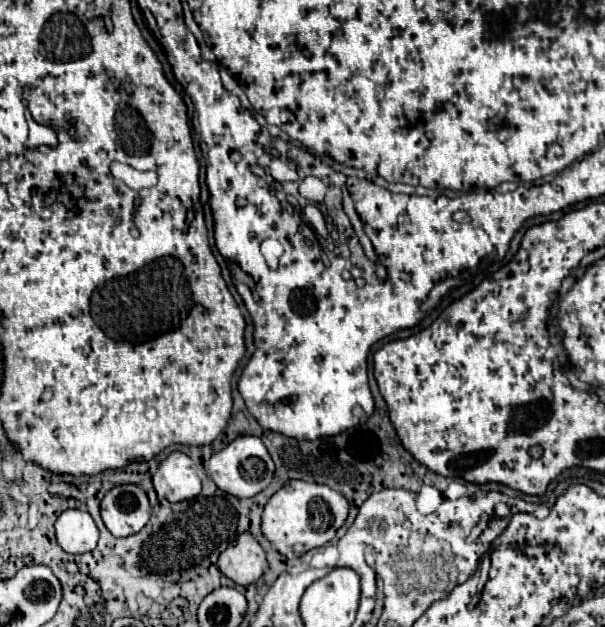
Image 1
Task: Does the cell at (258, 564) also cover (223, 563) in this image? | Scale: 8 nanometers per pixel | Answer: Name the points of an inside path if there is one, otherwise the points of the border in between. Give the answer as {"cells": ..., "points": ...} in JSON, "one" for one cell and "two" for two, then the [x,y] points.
{"cells":"one","points":[[255,567]]}

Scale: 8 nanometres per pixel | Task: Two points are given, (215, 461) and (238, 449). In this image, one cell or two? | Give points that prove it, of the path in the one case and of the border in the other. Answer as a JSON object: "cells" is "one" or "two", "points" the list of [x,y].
{"cells":"one","points":[[220,463]]}

